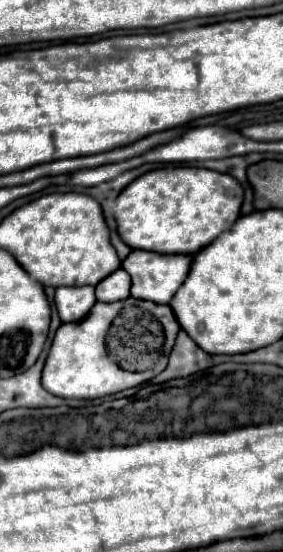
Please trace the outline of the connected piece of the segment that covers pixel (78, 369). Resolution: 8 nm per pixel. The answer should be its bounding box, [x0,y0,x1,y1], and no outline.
[41,297,179,399]

